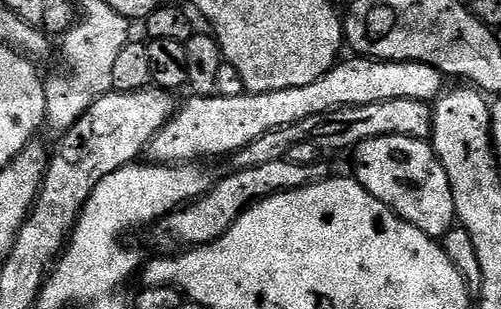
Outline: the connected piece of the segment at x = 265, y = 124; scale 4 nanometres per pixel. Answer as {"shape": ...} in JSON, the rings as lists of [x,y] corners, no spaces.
{"shape":[[[345,59],[335,63],[324,77],[312,81],[312,85],[240,97],[220,97],[217,93],[190,97],[154,135],[148,148],[149,158],[163,165],[190,165],[213,155],[230,157],[244,145],[252,145],[256,137],[304,121],[304,117],[316,117],[316,113],[397,98],[433,104],[444,90],[441,69],[418,59]]]}

